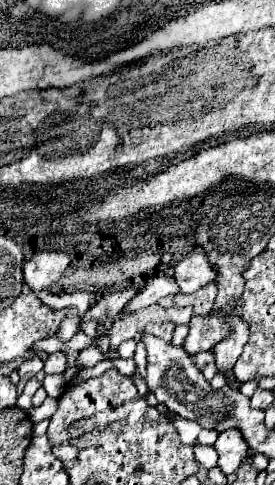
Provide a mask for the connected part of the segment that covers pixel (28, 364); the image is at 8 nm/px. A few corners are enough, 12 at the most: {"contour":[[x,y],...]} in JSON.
{"contour":[[30,358],[22,362],[20,376],[40,372],[44,362],[40,358]]}

